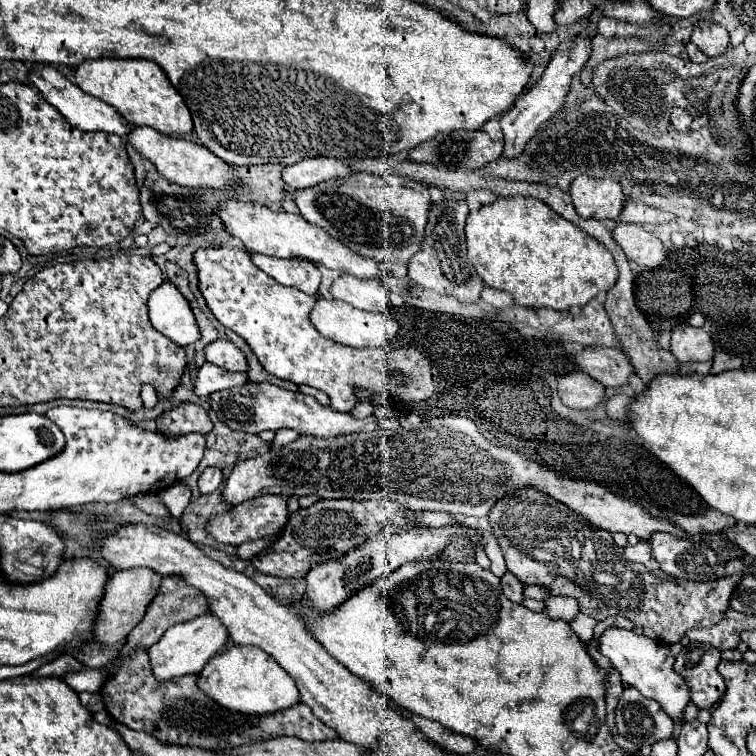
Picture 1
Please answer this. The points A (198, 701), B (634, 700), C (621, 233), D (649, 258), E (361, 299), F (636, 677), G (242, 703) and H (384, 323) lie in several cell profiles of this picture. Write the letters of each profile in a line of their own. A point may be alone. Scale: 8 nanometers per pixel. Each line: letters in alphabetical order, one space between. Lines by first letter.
A
B
C D
E
F
G
H

